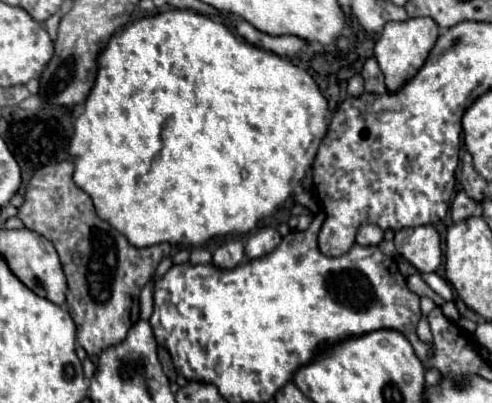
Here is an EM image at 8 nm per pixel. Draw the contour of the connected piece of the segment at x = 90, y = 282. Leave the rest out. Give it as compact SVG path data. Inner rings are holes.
M59 161L55 165L41 167L29 181L29 187L25 191L25 203L19 207L17 217L25 223L27 229L43 235L57 249L63 263L63 271L67 275L67 285L69 285L67 307L77 325L77 341L83 345L89 357L95 357L103 349L123 341L131 325L139 321L139 293L155 273L159 261L169 255L171 245L159 243L145 249L133 247L121 233L117 233L117 229L113 229L107 221L95 215L91 197L73 183L73 169L75 165L71 161ZM77 303L83 305L83 311L77 311Z

